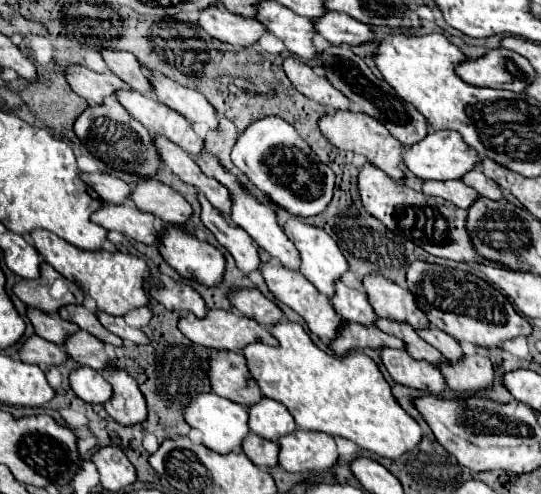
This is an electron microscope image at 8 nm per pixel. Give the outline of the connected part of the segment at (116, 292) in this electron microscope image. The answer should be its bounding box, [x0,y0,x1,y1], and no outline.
[31,229,151,315]

